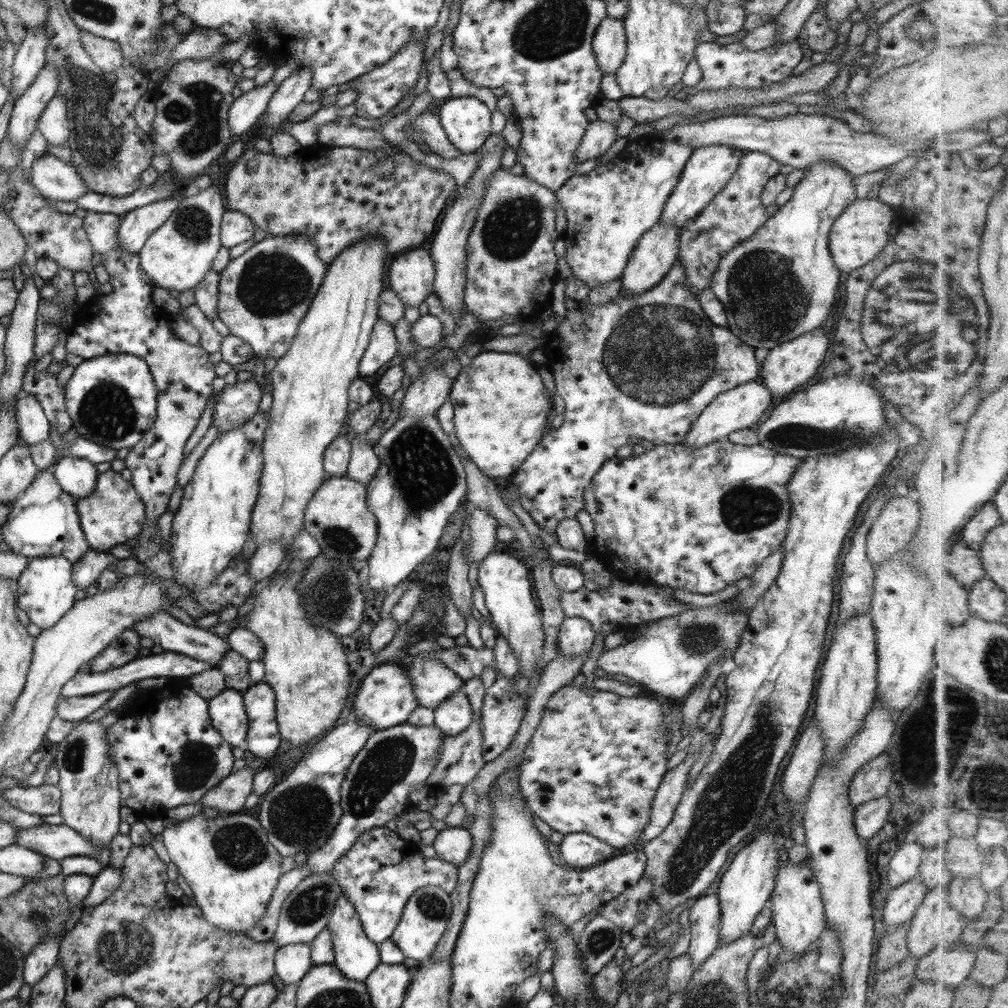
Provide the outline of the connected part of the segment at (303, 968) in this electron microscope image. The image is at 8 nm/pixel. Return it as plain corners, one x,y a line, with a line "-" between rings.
289,944
274,955
274,973
284,986
298,984
312,965
308,944

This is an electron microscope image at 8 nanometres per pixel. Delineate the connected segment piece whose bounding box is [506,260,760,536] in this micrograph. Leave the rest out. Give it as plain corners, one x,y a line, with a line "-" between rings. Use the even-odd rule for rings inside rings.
676,262
671,265
671,269
667,274
657,283
657,285
635,295
635,297
627,297
619,293
611,301
597,305
587,303
586,299
574,301
575,307
566,310
561,325
557,327
556,331
549,332
549,337
545,343
547,349
546,368
553,375
554,386
556,393
563,399
564,411
563,422
559,428
550,429
547,434
542,435
533,451
523,460
519,469
510,476
506,482
512,484
516,489
518,504
521,508
526,510
533,522
537,524
542,530
546,530
550,534
554,533
555,526
563,518
575,518
576,512
583,509
582,493
583,490
590,484
591,478
595,475
599,468
610,458
615,456
617,449
623,444
639,444
643,440
652,442
659,446
662,444
680,444
685,438
691,424
695,422
699,413
715,398
719,393
735,388
735,385
743,384
747,381
757,380
760,371
760,363
753,356
754,348
741,342
739,337
735,337
733,333
729,332
727,328
715,326
703,314
700,304
695,297
689,293
689,288
685,285
685,273
683,273
683,266
681,262

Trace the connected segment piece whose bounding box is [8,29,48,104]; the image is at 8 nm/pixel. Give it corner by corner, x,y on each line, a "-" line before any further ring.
37,29
33,34
27,34
16,47
11,66
12,78
8,88
8,97
13,99
13,104
15,99
31,86
38,72
46,66
47,42
43,29

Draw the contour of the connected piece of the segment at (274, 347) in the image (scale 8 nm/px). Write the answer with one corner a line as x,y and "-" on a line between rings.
265,236
241,256
231,259
219,272
215,318
225,324
227,334
247,342
254,356
262,360
267,356
278,359
288,351
300,320
305,316
322,283
327,267
327,264
317,258
315,246
303,236

